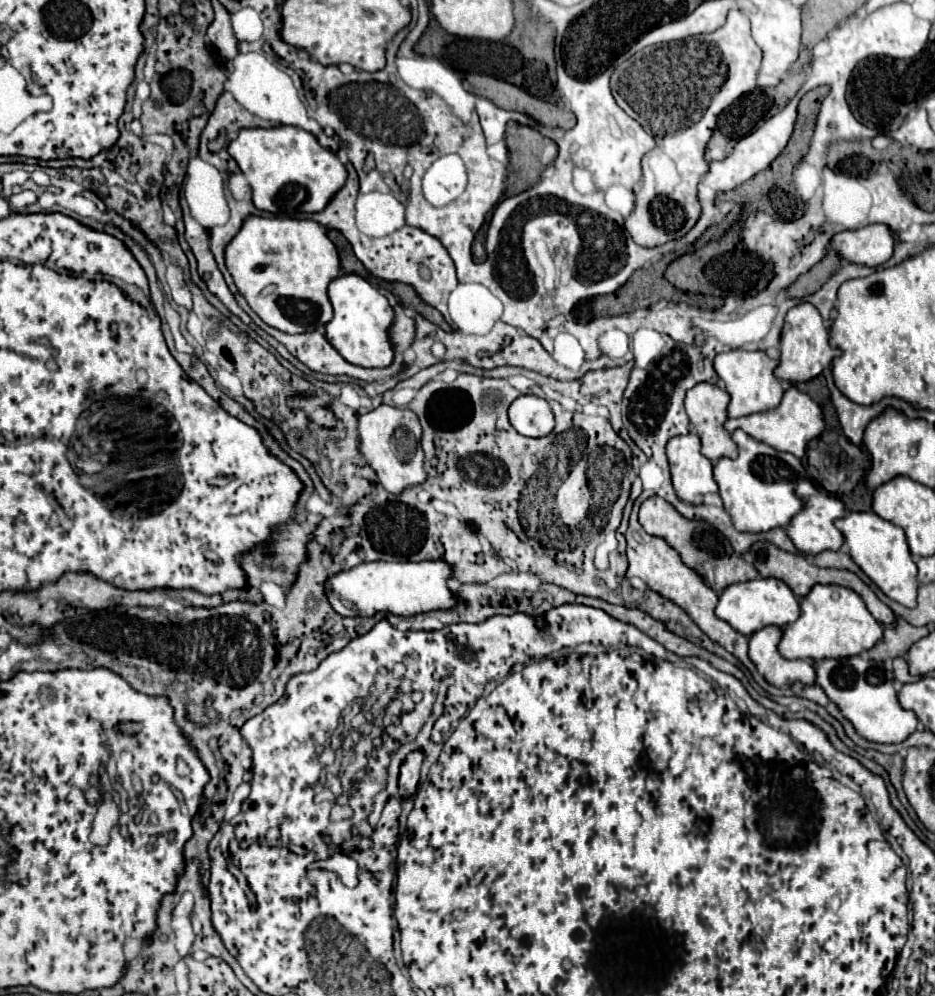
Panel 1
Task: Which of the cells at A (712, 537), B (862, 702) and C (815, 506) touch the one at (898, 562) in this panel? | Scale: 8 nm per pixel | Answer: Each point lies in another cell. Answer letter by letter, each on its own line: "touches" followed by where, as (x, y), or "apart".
A: apart
B: apart
C: touches (839, 529)

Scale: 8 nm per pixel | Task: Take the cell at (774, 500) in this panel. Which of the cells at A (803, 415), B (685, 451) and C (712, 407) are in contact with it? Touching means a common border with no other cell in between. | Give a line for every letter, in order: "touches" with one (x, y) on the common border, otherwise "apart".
A: touches (766, 444)
B: touches (714, 478)
C: touches (736, 449)

